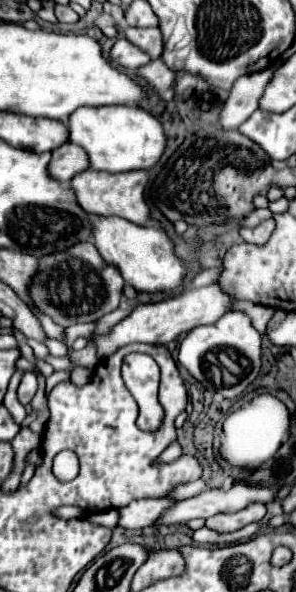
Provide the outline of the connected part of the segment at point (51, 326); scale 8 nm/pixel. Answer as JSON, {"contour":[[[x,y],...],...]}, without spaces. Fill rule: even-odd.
{"contour":[[[35,310],[35,316],[39,316],[39,322],[41,322],[41,326],[43,326],[43,330],[45,330],[45,334],[47,334],[49,338],[57,338],[57,340],[61,340],[61,336],[63,336],[63,328],[59,328],[49,316],[43,316],[43,312],[39,312],[39,310]]]}

